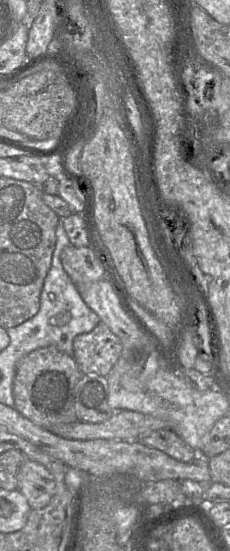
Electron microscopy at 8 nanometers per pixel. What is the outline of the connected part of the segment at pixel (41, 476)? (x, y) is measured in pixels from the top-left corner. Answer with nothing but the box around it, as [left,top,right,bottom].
[17,461,55,509]

